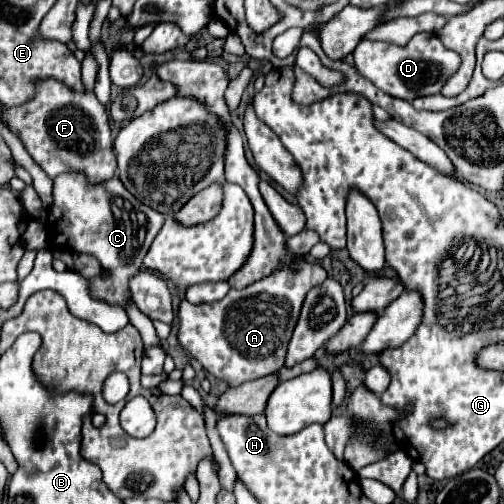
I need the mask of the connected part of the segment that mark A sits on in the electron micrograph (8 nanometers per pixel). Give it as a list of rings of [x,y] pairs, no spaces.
[[[297,255],[293,263],[301,265],[297,269],[277,269],[273,275],[267,275],[241,291],[229,289],[221,301],[193,305],[183,299],[179,303],[179,343],[209,375],[225,381],[229,387],[239,387],[245,381],[265,377],[283,367],[287,343],[307,293],[329,277],[319,263],[309,263],[303,255]]]

